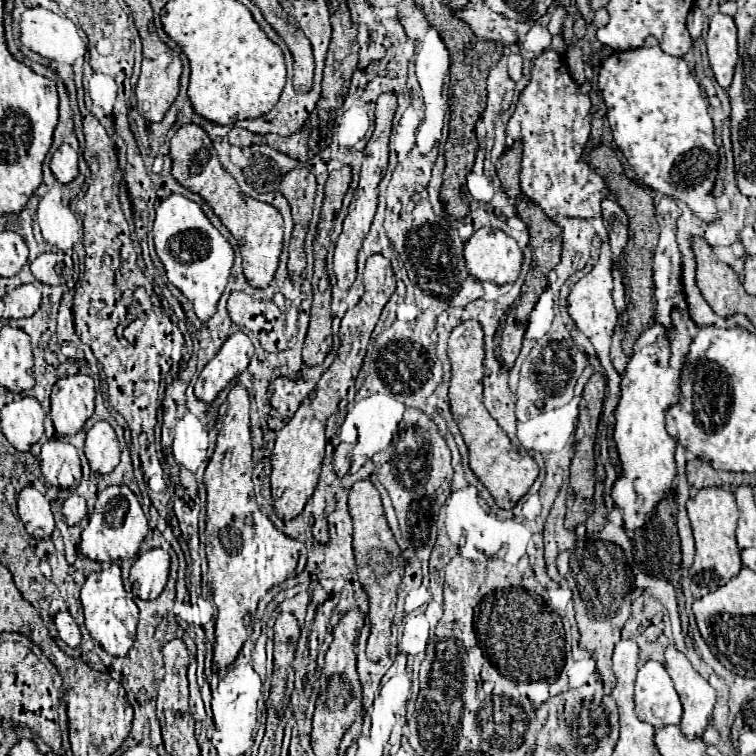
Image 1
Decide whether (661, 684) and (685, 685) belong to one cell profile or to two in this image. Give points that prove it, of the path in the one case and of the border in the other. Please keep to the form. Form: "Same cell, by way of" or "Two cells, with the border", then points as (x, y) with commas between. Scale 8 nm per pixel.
Two cells, with the border (665, 664), (682, 703), (683, 714), (679, 725)

